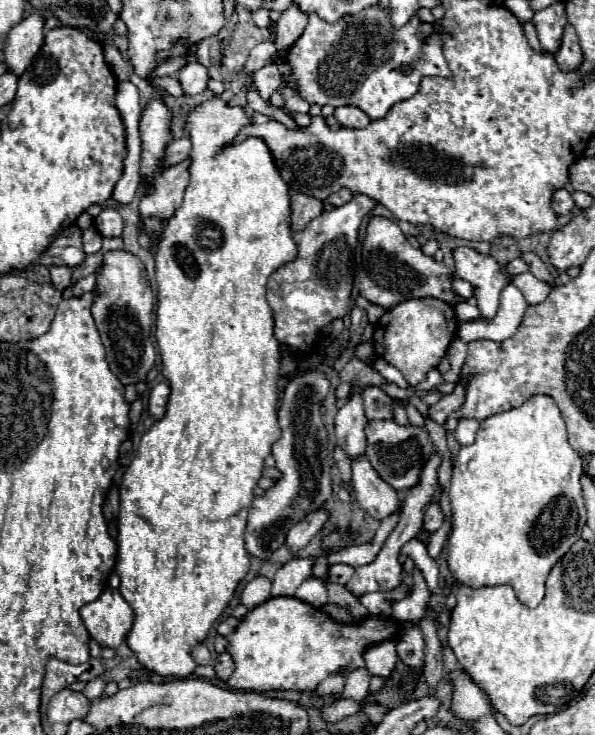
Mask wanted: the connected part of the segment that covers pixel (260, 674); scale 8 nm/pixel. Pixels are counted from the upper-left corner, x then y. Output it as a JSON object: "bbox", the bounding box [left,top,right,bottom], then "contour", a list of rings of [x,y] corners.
{"bbox":[226,597,400,691],"contour":[[[270,597],[270,601],[254,607],[246,613],[246,617],[240,621],[234,633],[230,633],[228,639],[228,653],[234,659],[234,673],[226,681],[228,687],[240,689],[240,691],[314,691],[322,679],[326,679],[330,673],[340,671],[342,667],[348,667],[348,671],[354,671],[358,667],[364,667],[362,653],[368,649],[368,645],[374,645],[384,639],[398,639],[400,625],[394,621],[388,621],[384,617],[366,617],[364,621],[342,625],[336,623],[328,613],[322,609],[316,609],[296,597]]]}

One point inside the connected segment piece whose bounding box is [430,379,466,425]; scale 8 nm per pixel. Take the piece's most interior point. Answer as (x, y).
(449, 403)

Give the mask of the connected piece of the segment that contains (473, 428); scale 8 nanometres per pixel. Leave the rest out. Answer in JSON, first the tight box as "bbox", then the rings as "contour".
{"bbox":[454,419,480,445],"contour":[[[458,419],[458,425],[454,429],[454,437],[458,439],[460,445],[470,445],[470,443],[474,443],[478,427],[480,427],[478,419]]]}

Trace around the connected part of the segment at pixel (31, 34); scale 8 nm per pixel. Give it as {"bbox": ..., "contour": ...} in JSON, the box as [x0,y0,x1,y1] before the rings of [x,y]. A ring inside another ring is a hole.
{"bbox":[4,13,46,75],"contour":[[[32,13],[10,29],[4,61],[12,73],[22,75],[32,57],[44,45],[44,21],[46,19],[40,13]]]}

